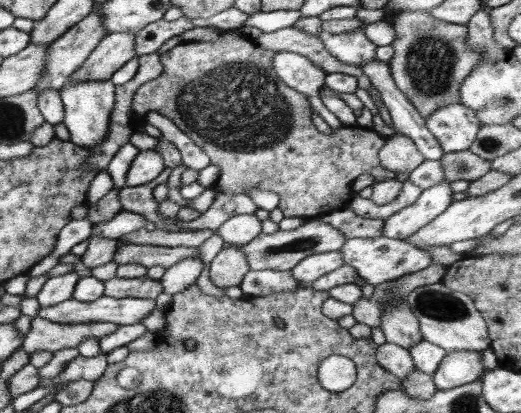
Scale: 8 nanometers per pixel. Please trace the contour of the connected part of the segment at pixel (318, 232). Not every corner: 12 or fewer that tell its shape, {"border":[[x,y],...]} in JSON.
{"border":[[306,218],[246,245],[250,270],[287,271],[311,253],[339,251],[338,228]]}

